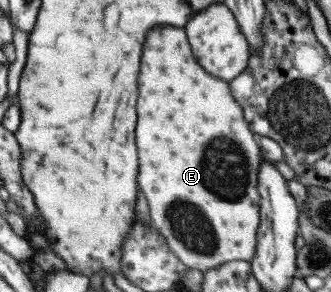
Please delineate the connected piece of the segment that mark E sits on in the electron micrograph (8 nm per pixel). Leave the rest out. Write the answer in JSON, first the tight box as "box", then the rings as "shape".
{"box":[136,26,261,272],"shape":[[[156,26],[145,32],[142,54],[140,54],[140,74],[138,74],[138,100],[136,100],[136,148],[138,148],[138,186],[144,194],[149,210],[149,222],[165,240],[170,252],[188,269],[204,272],[226,262],[250,262],[256,246],[256,231],[259,225],[257,174],[261,163],[260,148],[254,133],[243,119],[240,105],[230,94],[227,81],[212,78],[206,74],[190,54],[190,46],[184,36],[185,30],[174,26]]]}

